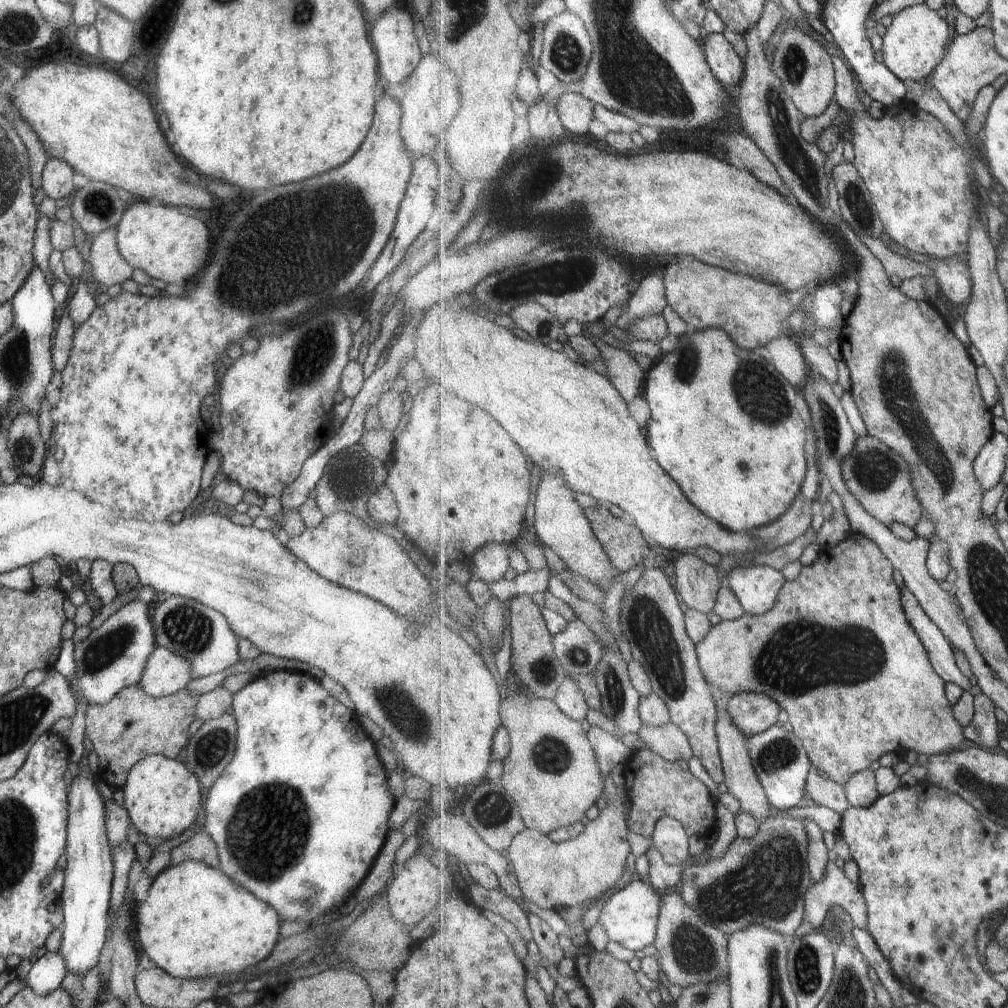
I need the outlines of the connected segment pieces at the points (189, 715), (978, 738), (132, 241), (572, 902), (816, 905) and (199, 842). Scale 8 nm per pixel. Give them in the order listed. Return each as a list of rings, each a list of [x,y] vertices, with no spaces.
[[[129,685],[116,692],[115,696],[112,696],[105,704],[89,705],[84,719],[84,735],[91,741],[93,751],[98,756],[99,764],[95,776],[111,789],[121,790],[131,767],[144,756],[161,755],[165,758],[175,758],[187,744],[187,727],[193,722],[194,706],[198,698],[198,694],[184,688],[167,696],[152,697],[142,691],[139,685]]]
[[[983,691],[974,697],[976,713],[973,722],[964,727],[967,743],[985,748],[995,748],[998,745],[1005,745],[999,741],[999,722],[995,718],[994,700]]]
[[[139,201],[127,208],[116,226],[119,254],[147,276],[165,283],[183,284],[193,280],[207,262],[209,230],[197,218],[191,218],[175,208],[161,203]]]
[[[616,788],[615,798],[609,807],[600,808],[599,816],[589,822],[585,832],[576,839],[556,843],[549,834],[537,829],[525,829],[518,834],[507,852],[510,862],[515,867],[521,890],[525,898],[545,910],[559,910],[561,907],[574,907],[587,901],[595,901],[607,890],[613,890],[621,876],[625,874],[625,862],[631,852],[627,840],[628,820],[625,820],[625,806],[623,802],[628,798],[625,788]]]
[[[840,861],[828,862],[825,876],[811,885],[805,894],[803,920],[815,928],[823,926],[833,904],[842,907],[853,920],[853,926],[868,930],[868,906],[860,885],[853,884]]]
[[[202,828],[174,849],[171,849],[171,865],[186,860],[199,861],[208,867],[218,868],[219,859],[215,843],[210,840],[210,836]]]

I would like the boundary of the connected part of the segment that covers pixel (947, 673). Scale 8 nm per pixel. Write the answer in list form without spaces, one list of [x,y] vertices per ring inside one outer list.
[[[904,584],[901,588],[902,605],[906,610],[909,622],[919,635],[930,655],[935,672],[945,682],[953,682],[967,691],[972,686],[969,677],[959,668],[956,661],[956,650],[941,629],[931,620],[925,609],[919,604],[911,589]]]

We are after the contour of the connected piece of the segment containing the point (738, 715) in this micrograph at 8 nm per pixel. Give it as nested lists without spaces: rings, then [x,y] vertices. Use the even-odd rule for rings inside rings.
[[[739,693],[726,697],[725,710],[748,737],[768,731],[779,722],[782,705],[763,693]]]

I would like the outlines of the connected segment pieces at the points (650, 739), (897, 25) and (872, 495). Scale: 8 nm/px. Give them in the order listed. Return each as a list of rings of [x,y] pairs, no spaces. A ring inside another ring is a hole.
[[[671,722],[662,727],[654,727],[643,723],[638,732],[648,750],[662,756],[668,761],[691,760],[693,750],[686,732]]]
[[[927,5],[909,7],[893,18],[883,40],[883,62],[905,84],[928,79],[942,63],[951,42],[949,24]]]
[[[869,434],[858,438],[854,451],[842,462],[843,478],[855,498],[883,524],[901,523],[915,528],[925,509],[918,499],[908,462],[895,449]]]

